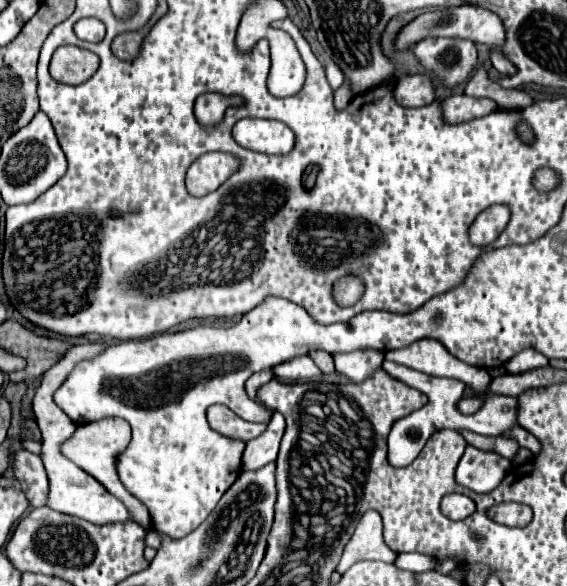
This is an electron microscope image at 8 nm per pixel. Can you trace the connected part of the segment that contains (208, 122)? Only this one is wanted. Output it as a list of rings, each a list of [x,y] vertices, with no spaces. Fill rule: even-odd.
[[[206,92],[196,100],[194,114],[204,126],[214,126],[216,122],[222,120],[226,108],[240,104],[240,96],[220,96],[214,92]]]

